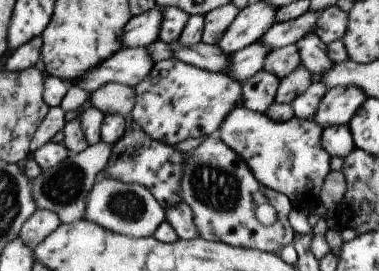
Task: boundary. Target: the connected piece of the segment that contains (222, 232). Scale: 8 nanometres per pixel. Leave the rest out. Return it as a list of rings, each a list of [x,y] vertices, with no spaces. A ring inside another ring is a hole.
[[[209,135],[199,146],[187,152],[180,193],[182,202],[192,210],[193,222],[201,239],[266,253],[279,252],[292,241],[294,231],[287,221],[287,213],[293,207],[290,200],[257,182],[243,159],[219,137]],[[259,204],[273,206],[275,221],[272,224],[263,226],[255,219],[255,208]]]

